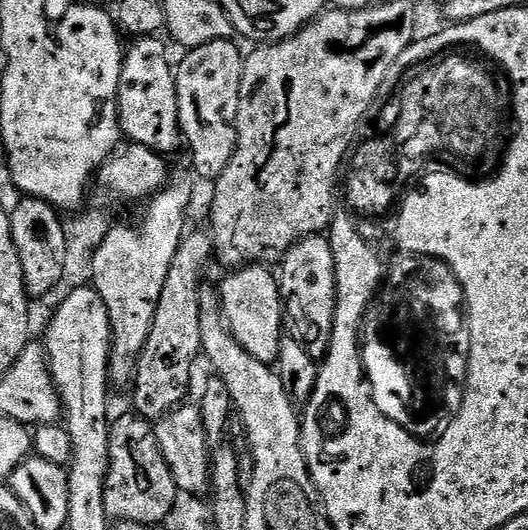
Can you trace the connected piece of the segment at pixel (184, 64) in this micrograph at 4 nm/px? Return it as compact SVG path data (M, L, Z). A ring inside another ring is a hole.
M233 40L205 43L185 54L182 62L177 62L174 78L178 88L178 110L180 111L180 127L185 144L190 145L190 161L194 169L202 177L216 179L232 163L238 132L234 121L238 117L240 107L240 79L244 75L244 60Z

